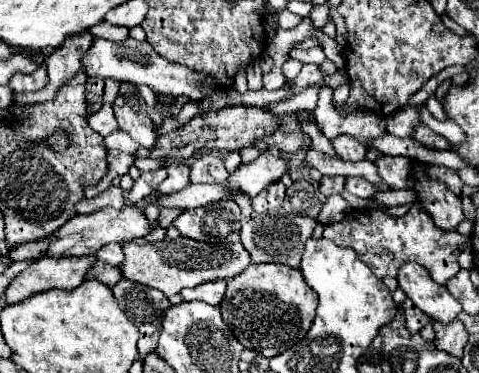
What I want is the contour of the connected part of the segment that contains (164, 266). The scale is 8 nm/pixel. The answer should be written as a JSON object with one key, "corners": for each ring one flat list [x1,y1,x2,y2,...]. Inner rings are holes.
{"corners":[[166,237,150,245,126,243,122,245,122,251,124,251,122,275,130,281,160,289,168,297,180,293,184,287,196,287,216,279,232,279,234,275,238,275,250,265,250,253,244,249,240,241,206,243,206,241,196,241,188,237,178,237,178,239]]}

